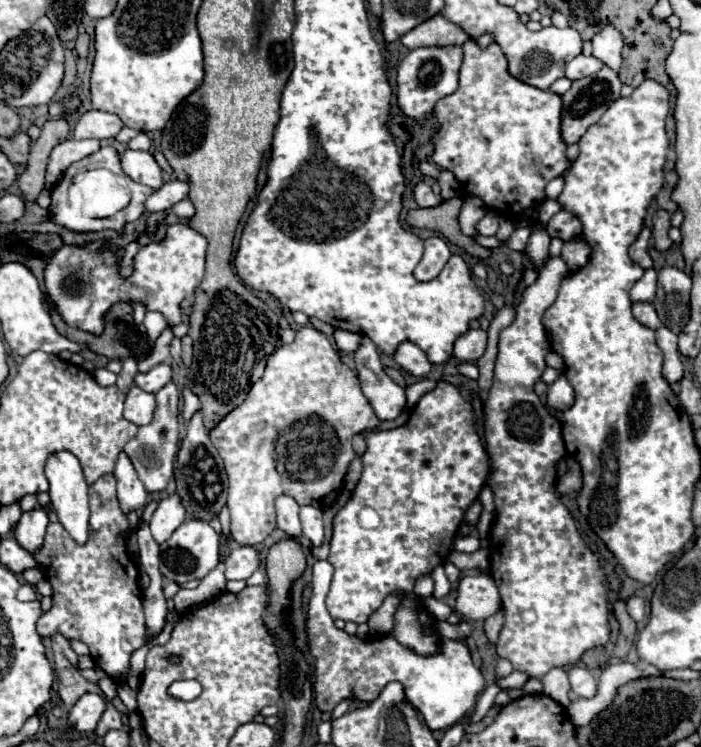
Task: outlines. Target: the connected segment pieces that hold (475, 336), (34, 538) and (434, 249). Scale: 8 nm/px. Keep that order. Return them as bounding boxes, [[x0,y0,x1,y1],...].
[[453,329,486,362],[14,506,48,552],[414,236,452,282]]

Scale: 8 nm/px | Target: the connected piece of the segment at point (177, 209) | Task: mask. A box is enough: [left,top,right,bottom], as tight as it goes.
[172,198,194,220]

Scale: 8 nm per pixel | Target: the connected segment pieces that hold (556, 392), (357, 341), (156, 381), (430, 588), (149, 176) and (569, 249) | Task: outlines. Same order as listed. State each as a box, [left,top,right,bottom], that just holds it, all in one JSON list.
[[548,374,574,410],[334,328,362,352],[134,364,172,392],[414,574,434,598],[120,150,162,190],[562,236,592,270]]

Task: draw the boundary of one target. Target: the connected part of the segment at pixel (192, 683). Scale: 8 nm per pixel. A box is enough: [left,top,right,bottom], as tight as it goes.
[168,680,202,701]

